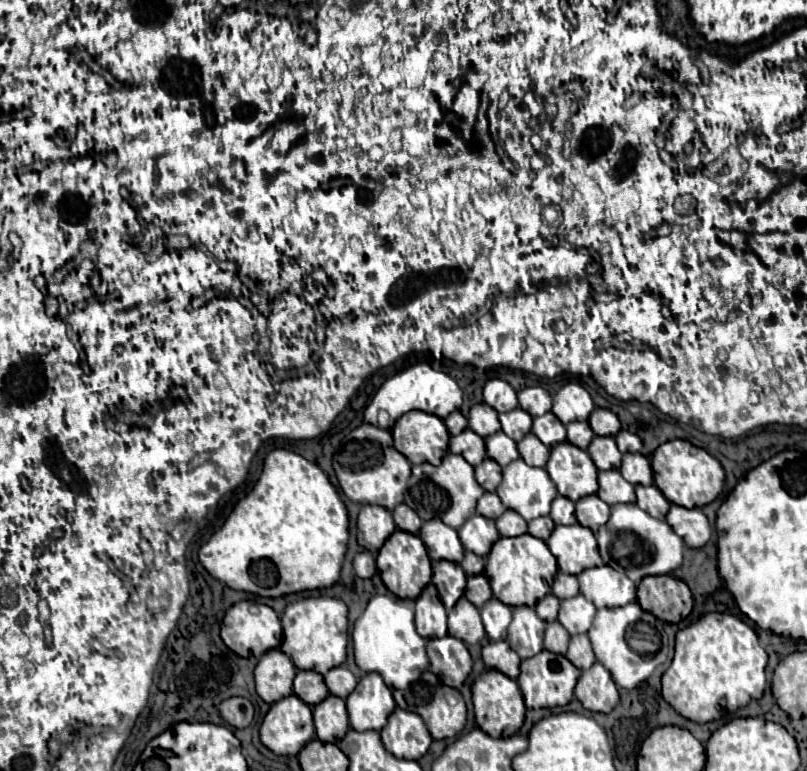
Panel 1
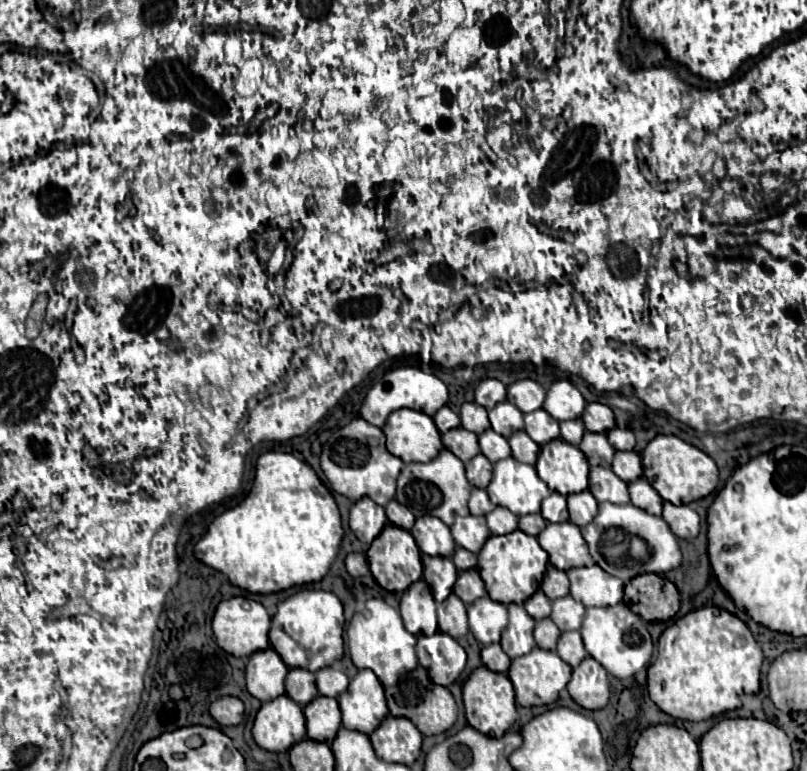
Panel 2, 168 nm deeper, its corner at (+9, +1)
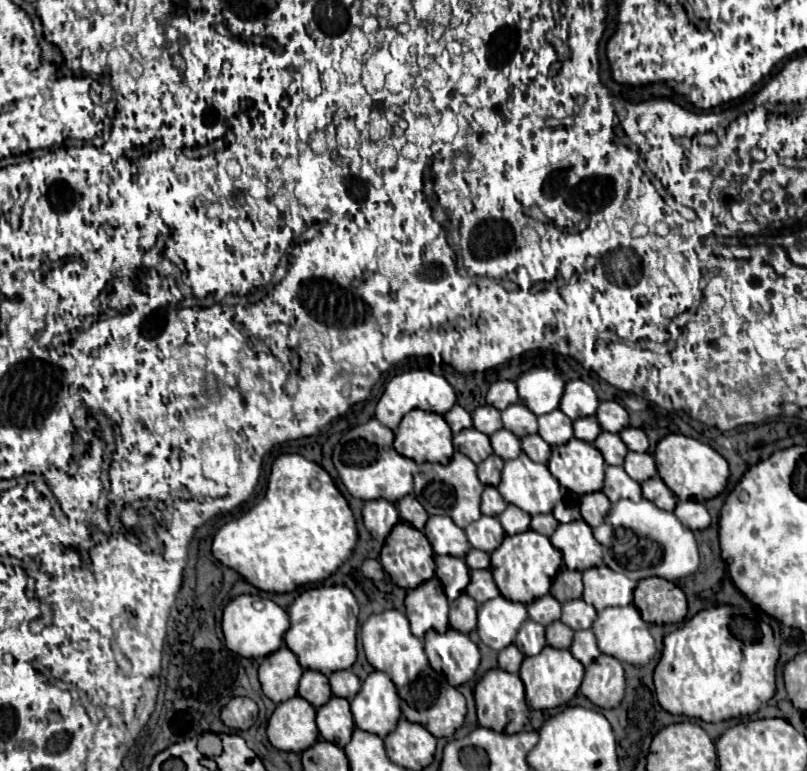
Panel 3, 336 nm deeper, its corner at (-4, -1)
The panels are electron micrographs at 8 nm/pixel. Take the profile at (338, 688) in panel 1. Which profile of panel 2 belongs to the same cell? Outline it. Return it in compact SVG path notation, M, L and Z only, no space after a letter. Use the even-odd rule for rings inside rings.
M325 667L325 669L319 669L315 673L317 677L317 689L321 695L331 695L331 697L339 697L347 685L349 685L349 679L345 673L333 669L333 667Z

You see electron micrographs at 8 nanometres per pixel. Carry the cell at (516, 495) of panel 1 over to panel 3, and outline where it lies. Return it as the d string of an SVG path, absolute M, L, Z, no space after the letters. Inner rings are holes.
M522 453L520 457L510 459L510 461L504 463L502 481L498 485L498 491L500 491L500 495L504 497L506 503L512 503L512 505L520 507L528 515L550 513L552 505L556 505L556 501L562 497L560 483L552 477L552 473L548 471L548 467L542 465L542 463L534 463L526 453Z

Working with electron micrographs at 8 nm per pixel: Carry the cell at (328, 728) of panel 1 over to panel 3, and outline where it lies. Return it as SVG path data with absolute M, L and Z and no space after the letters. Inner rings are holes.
M332 697L326 705L318 709L316 725L326 741L344 747L354 733L354 717L350 713L350 703L342 697Z

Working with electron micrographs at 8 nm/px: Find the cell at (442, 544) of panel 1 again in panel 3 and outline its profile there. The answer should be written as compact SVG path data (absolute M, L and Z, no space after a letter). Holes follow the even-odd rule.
M430 517L428 525L424 527L424 535L428 537L436 555L452 555L462 559L470 551L466 533L450 517Z

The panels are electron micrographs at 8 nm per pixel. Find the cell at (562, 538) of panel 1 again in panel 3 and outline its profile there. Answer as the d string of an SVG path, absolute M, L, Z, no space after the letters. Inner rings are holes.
M582 519L558 525L550 541L560 549L566 567L572 571L586 571L602 565L602 545L594 539L592 527Z

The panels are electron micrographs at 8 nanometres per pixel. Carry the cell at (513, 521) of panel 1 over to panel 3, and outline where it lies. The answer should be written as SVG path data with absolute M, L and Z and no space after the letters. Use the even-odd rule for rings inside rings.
M508 505L504 513L500 513L498 521L502 523L504 531L508 535L512 533L524 533L524 529L530 529L530 515L518 509L516 505Z

